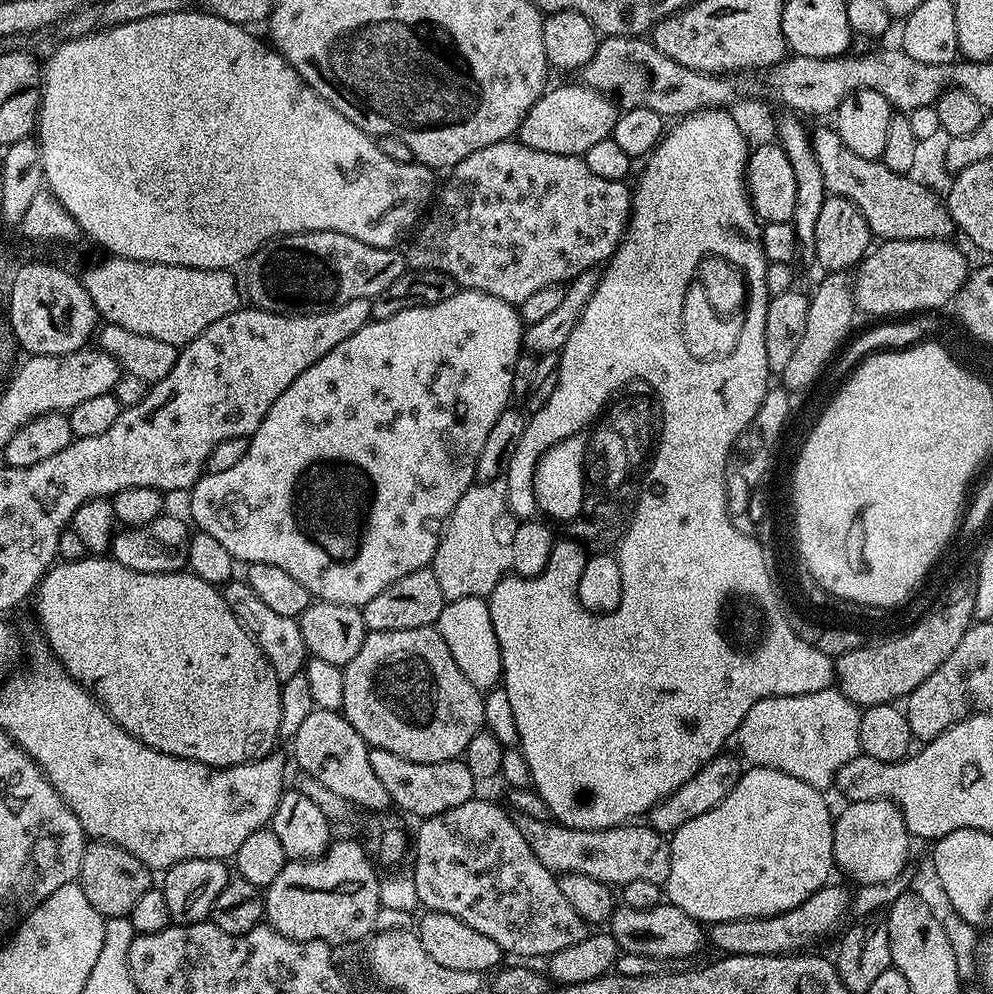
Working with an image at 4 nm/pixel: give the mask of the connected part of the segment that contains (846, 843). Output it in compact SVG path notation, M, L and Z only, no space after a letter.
M874 799L846 807L833 823L832 856L835 867L860 886L885 883L903 873L910 837L899 805L890 800Z

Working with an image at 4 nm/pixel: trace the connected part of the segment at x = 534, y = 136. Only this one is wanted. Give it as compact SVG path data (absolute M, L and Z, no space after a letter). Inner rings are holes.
M580 82L560 84L557 88L549 87L538 102L530 106L526 118L520 123L518 139L534 150L546 150L546 154L583 157L590 146L611 137L617 115L617 105L605 93Z

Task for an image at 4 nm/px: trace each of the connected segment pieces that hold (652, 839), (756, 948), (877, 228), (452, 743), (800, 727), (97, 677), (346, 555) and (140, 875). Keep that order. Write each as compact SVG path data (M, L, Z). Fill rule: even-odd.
M513 811L511 817L514 826L518 826L518 834L526 838L526 846L534 850L534 858L553 874L589 876L609 886L639 881L667 885L672 846L665 833L656 832L647 823L625 822L617 828L599 828L591 832L567 828L551 819L539 820L517 811Z
M832 882L810 894L810 898L794 906L794 910L762 918L734 918L713 924L708 930L708 940L725 956L786 956L811 949L808 948L811 944L816 944L827 936L835 937L845 923L844 915L849 915L849 912L849 890L847 892Z
M835 127L820 128L817 132L811 133L814 154L818 158L818 166L822 166L822 182L826 182L829 193L833 196L841 196L847 200L852 200L858 210L862 210L862 218L866 218L868 229L873 237L881 241L886 240L938 240L951 237L954 232L952 216L948 213L947 203L940 200L924 184L919 184L916 180L911 180L911 175L903 172L890 170L883 162L883 159L871 160L861 158L860 155L851 152L842 142L842 138L837 134Z
M435 627L415 628L414 630L390 630L389 632L369 632L362 642L362 650L350 658L350 662L345 664L344 670L344 707L342 715L358 730L362 739L373 748L382 750L394 750L402 758L410 762L442 762L443 760L455 760L463 757L466 746L470 746L470 738L478 734L484 727L484 696L481 689L472 685L470 678L458 670L458 662L454 662L454 657L450 655L450 649L447 648L446 642L442 642L439 631Z
M828 688L810 693L795 693L790 696L771 696L760 699L746 714L739 726L736 743L741 757L753 767L782 770L791 777L798 778L815 788L824 790L831 787L838 770L850 760L859 755L861 709L846 699L839 689Z
M88 554L80 560L66 560L53 564L40 579L34 593L35 600L36 620L44 631L43 643L52 651L56 661L111 714L114 722L118 722L118 726L122 726L146 746L183 760L196 760L199 764L208 764L211 768L229 768L235 764L249 764L252 760L262 760L265 756L272 755L277 747L276 740L281 739L280 685L282 681L274 674L262 650L256 645L250 633L238 622L230 606L226 606L221 589L217 585L202 582L202 578L198 578L187 570L142 574L138 570L130 570L130 566L122 566L117 560L107 555Z
M457 290L450 298L446 298L442 302L434 302L434 306L418 306L410 310L402 310L398 314L390 314L390 318L369 320L362 326L362 330L350 334L350 338L346 338L346 342L338 342L338 346L334 346L334 350L330 350L330 354L318 358L318 362L314 362L314 366L310 366L310 370L298 374L298 378L294 378L294 382L290 382L290 386L286 386L286 390L282 390L282 394L278 394L278 402L274 402L274 406L270 406L266 418L262 418L258 430L249 439L246 454L242 454L242 462L237 462L231 470L226 470L223 474L208 472L192 485L190 489L192 497L188 500L188 508L192 511L193 521L191 520L191 523L193 525L196 523L195 527L199 531L211 534L224 549L230 550L233 561L244 560L245 565L279 566L281 570L286 570L286 574L291 574L295 580L302 582L302 586L306 586L308 593L316 600L353 606L362 606L366 602L370 602L370 598L375 598L381 590L386 590L386 586L390 586L390 582L398 582L398 578L403 578L406 574L414 574L414 570L431 565L434 554L438 550L440 535L444 533L444 525L448 522L448 515L452 513L454 506L458 506L458 498L462 498L462 494L466 494L466 490L476 480L478 454L482 454L482 446L486 443L486 437L490 435L490 429L494 427L494 422L498 422L498 418L509 407L508 400L513 399L512 375L522 355L525 327L524 321L520 319L517 305L502 302L502 298L494 298L494 294L471 290Z
M89 839L84 845L78 883L90 901L90 906L94 906L94 910L98 910L98 914L102 914L106 918L128 916L132 913L134 902L138 902L138 898L142 898L142 894L146 894L146 890L153 887L152 876L153 873L150 869L142 862L138 862L138 858L134 858L134 854L130 854L130 850L122 850L122 846L114 846L105 840L93 839Z

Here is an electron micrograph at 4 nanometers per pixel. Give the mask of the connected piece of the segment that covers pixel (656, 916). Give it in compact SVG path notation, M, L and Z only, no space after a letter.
M661 902L650 910L617 907L612 913L610 931L618 942L621 953L645 955L659 962L684 960L706 944L705 925L671 902Z

